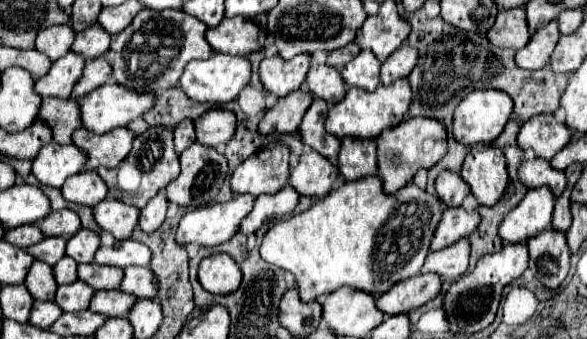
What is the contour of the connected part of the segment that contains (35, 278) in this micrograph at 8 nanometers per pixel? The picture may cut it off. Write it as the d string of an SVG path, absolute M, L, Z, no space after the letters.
M33 261L27 273L27 279L25 279L25 287L39 301L53 301L57 293L57 281L53 277L53 267L43 261Z

